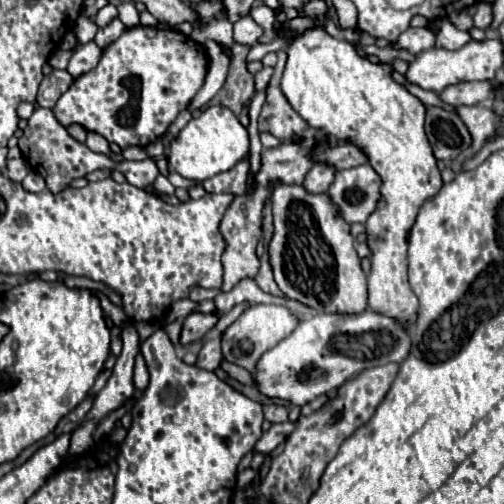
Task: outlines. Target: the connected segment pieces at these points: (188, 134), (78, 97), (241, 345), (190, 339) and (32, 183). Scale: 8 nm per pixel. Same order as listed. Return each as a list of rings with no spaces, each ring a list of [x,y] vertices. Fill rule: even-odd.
[[[208,106],[198,118],[192,118],[172,142],[168,152],[168,168],[188,180],[202,182],[220,172],[232,170],[238,162],[248,158],[248,150],[248,130],[240,124],[238,116],[226,106]]]
[[[134,26],[128,28],[116,42],[104,48],[100,64],[74,80],[74,84],[64,92],[54,106],[54,114],[64,126],[80,124],[86,130],[94,130],[102,134],[108,142],[116,142],[120,148],[126,146],[148,146],[156,142],[168,126],[176,120],[176,116],[188,108],[194,94],[202,88],[208,72],[208,54],[206,48],[192,38],[172,30],[172,28],[150,28],[150,26]]]
[[[254,304],[242,312],[242,316],[224,330],[222,334],[222,352],[224,360],[246,368],[248,372],[256,372],[258,360],[264,352],[274,348],[280,340],[290,336],[290,332],[298,326],[298,316],[294,316],[286,306],[276,304]],[[248,340],[248,342],[246,342]]]
[[[202,312],[188,314],[188,318],[182,324],[182,332],[180,332],[180,346],[188,348],[196,340],[204,338],[204,334],[210,332],[216,322],[218,322],[218,314],[202,314]]]
[[[30,170],[28,176],[22,180],[22,188],[28,192],[44,192],[46,190],[46,182],[42,180],[42,176],[38,176],[38,172]]]

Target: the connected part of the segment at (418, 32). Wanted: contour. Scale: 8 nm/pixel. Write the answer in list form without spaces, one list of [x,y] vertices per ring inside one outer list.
[[[408,28],[402,32],[402,36],[394,42],[396,48],[406,48],[414,54],[430,50],[436,42],[436,34],[430,28]]]

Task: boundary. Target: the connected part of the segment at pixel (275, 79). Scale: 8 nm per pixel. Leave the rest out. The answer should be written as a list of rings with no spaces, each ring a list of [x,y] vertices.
[[[284,48],[277,54],[277,64],[274,67],[272,80],[266,88],[266,102],[258,118],[258,130],[260,132],[270,132],[280,140],[290,140],[292,136],[304,132],[308,128],[306,120],[294,112],[286,96],[282,96],[280,90],[281,77],[287,60],[287,50]]]

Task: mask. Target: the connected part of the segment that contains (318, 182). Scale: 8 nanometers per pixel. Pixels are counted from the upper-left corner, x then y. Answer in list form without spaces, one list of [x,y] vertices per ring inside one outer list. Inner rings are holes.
[[[318,162],[318,164],[314,164],[314,168],[304,178],[304,184],[314,194],[326,192],[330,188],[330,184],[334,182],[334,176],[336,176],[336,168],[334,166],[330,166],[326,162]]]

